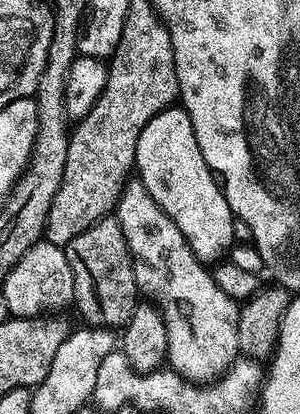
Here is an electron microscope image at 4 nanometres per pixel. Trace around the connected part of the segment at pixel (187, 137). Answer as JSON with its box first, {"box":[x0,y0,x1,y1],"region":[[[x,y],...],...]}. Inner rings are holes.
{"box":[135,107,235,263],"region":[[[170,107],[159,111],[147,123],[147,127],[143,127],[137,144],[135,173],[143,183],[143,187],[151,191],[151,199],[155,199],[155,203],[159,203],[159,207],[163,207],[163,211],[173,220],[175,227],[179,227],[183,239],[187,239],[191,251],[202,263],[216,262],[228,254],[235,241],[233,238],[235,218],[225,198],[224,188],[203,159],[203,151],[199,151],[199,143],[195,143],[195,127],[191,127],[191,119],[185,109]]]}

